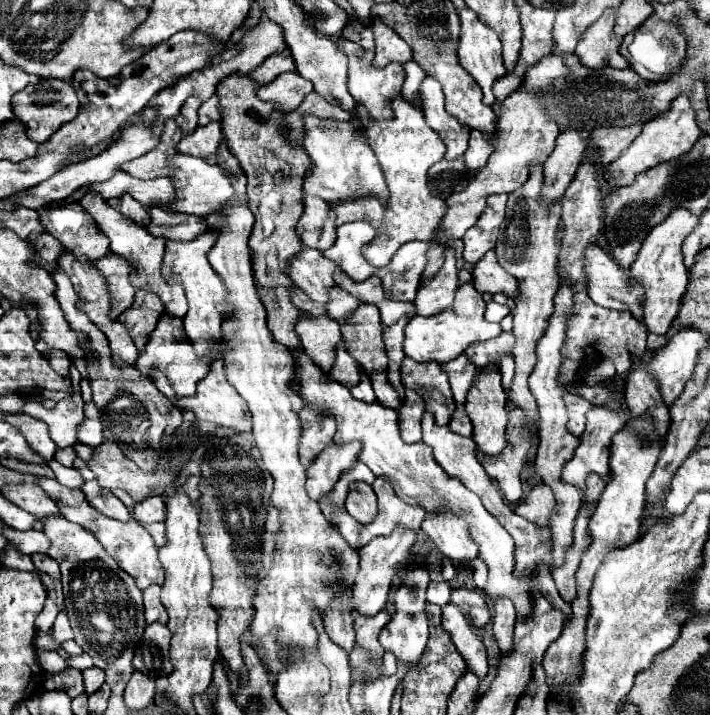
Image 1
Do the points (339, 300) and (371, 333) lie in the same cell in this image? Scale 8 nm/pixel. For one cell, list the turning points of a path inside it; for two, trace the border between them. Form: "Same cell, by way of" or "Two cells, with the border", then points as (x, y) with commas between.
Two cells, with the border (340, 324), (346, 322), (346, 320), (348, 320), (348, 318), (352, 316), (352, 314), (356, 312), (356, 310), (360, 308), (360, 306), (363, 303)

